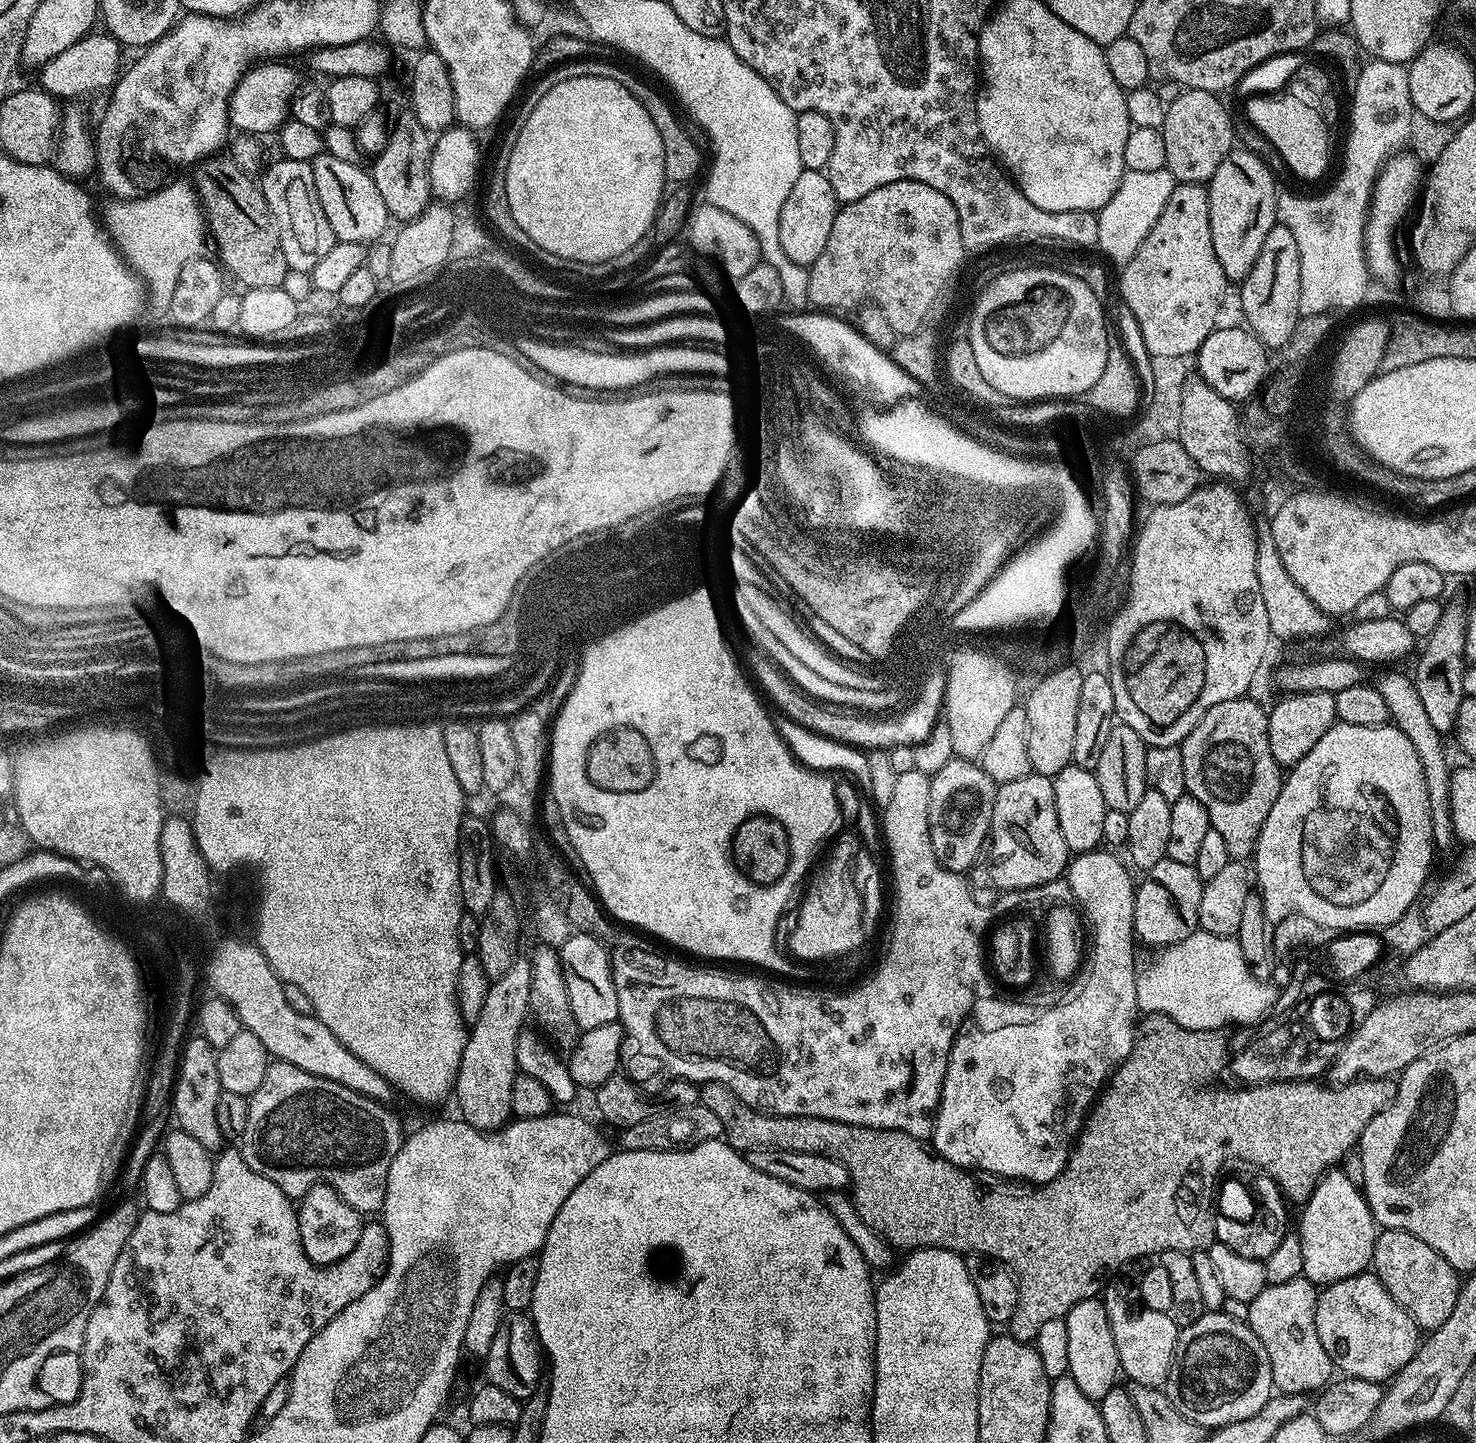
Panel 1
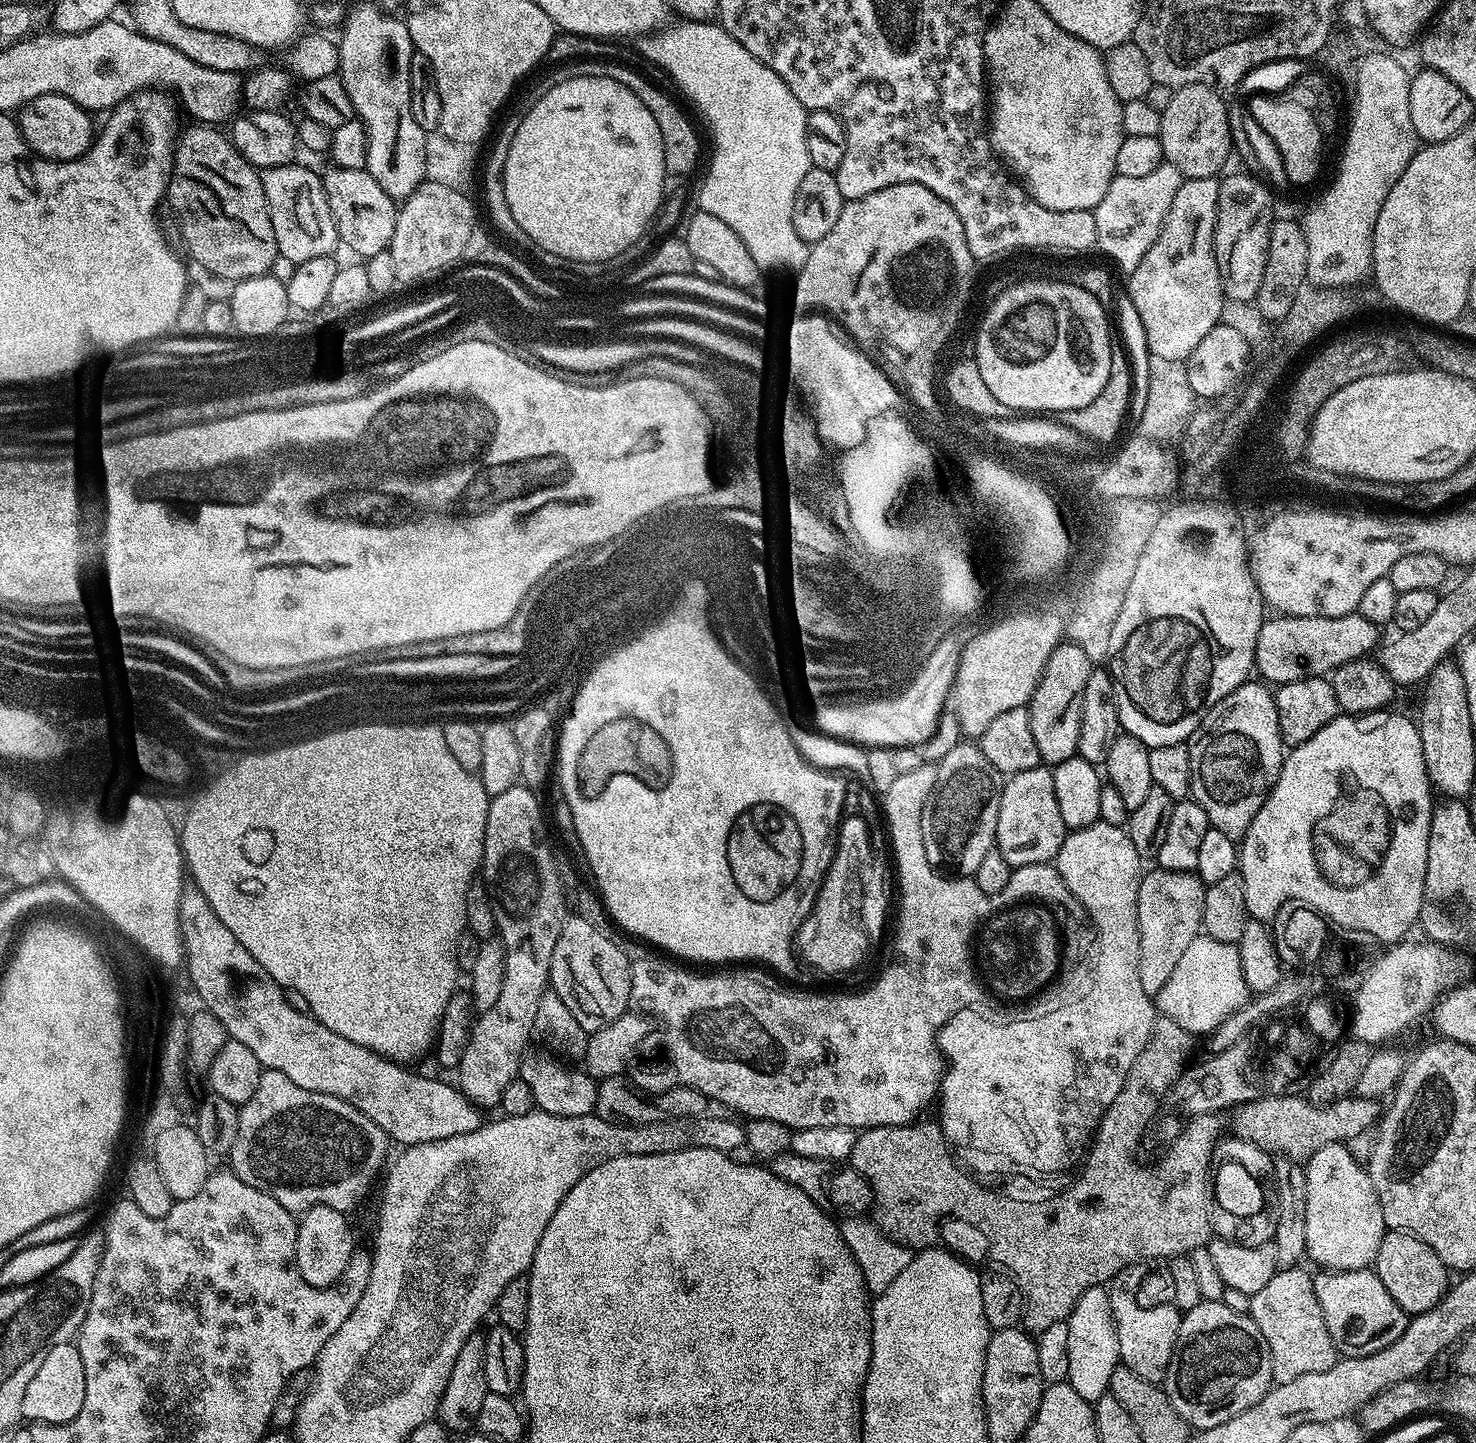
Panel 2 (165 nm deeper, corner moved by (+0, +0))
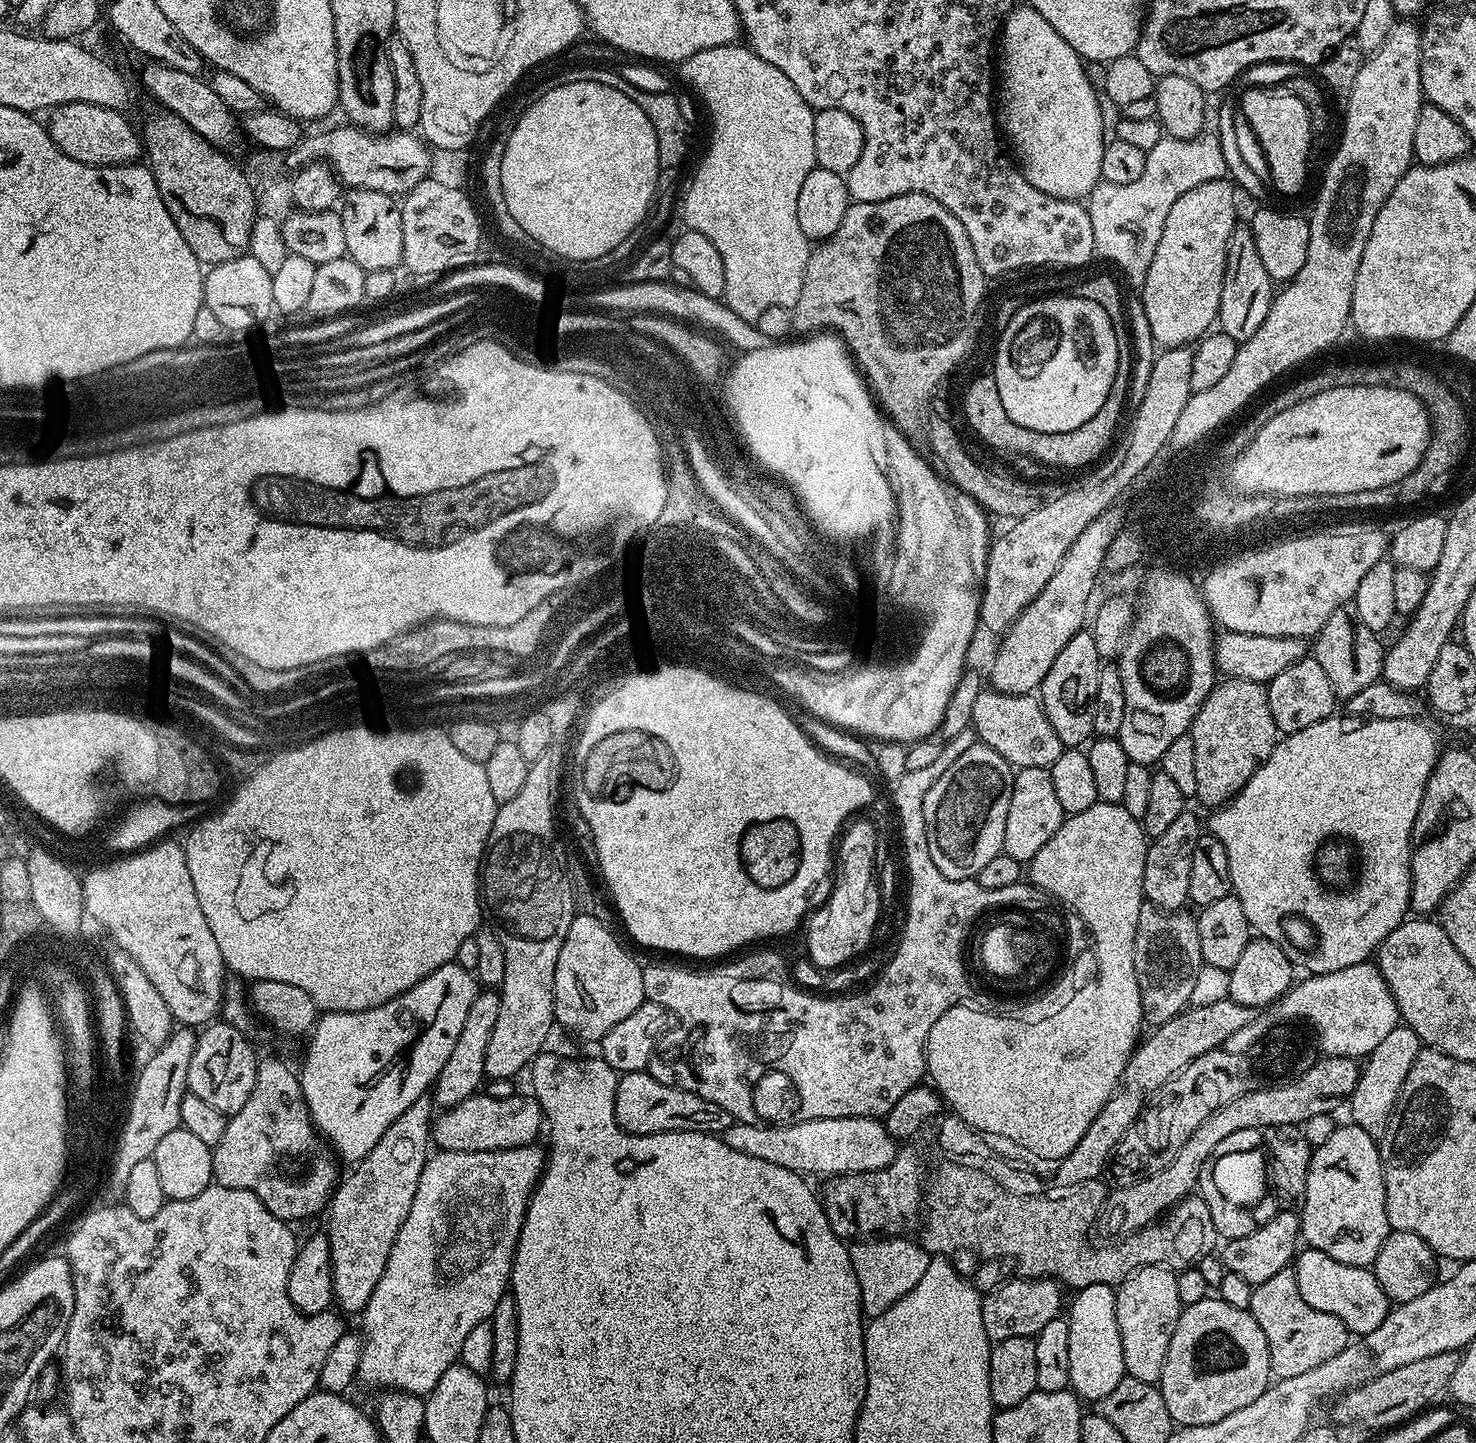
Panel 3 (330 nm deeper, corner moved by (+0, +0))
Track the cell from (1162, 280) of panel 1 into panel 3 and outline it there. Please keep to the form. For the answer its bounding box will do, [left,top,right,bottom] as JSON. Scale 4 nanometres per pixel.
[1138,178,1238,349]

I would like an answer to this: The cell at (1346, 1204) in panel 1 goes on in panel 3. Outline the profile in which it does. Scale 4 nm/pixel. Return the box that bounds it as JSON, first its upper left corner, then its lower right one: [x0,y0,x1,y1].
[1298,1124,1390,1268]

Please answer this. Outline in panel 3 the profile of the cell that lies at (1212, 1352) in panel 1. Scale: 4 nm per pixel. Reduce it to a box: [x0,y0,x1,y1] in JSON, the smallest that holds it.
[1158,1298,1272,1426]

